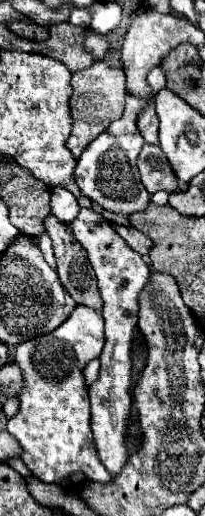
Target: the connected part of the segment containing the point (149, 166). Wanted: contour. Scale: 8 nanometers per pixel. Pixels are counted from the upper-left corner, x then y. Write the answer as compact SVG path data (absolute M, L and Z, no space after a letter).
M145 144L137 158L137 168L141 174L141 182L149 194L155 194L159 190L179 192L177 178L171 172L171 166L159 146Z

